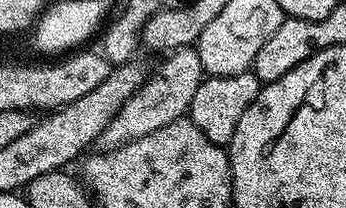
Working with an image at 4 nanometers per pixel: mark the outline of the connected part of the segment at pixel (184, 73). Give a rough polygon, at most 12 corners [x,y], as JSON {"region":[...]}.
{"region":[[195,46],[165,59],[106,125],[121,147],[188,115],[206,77]]}

